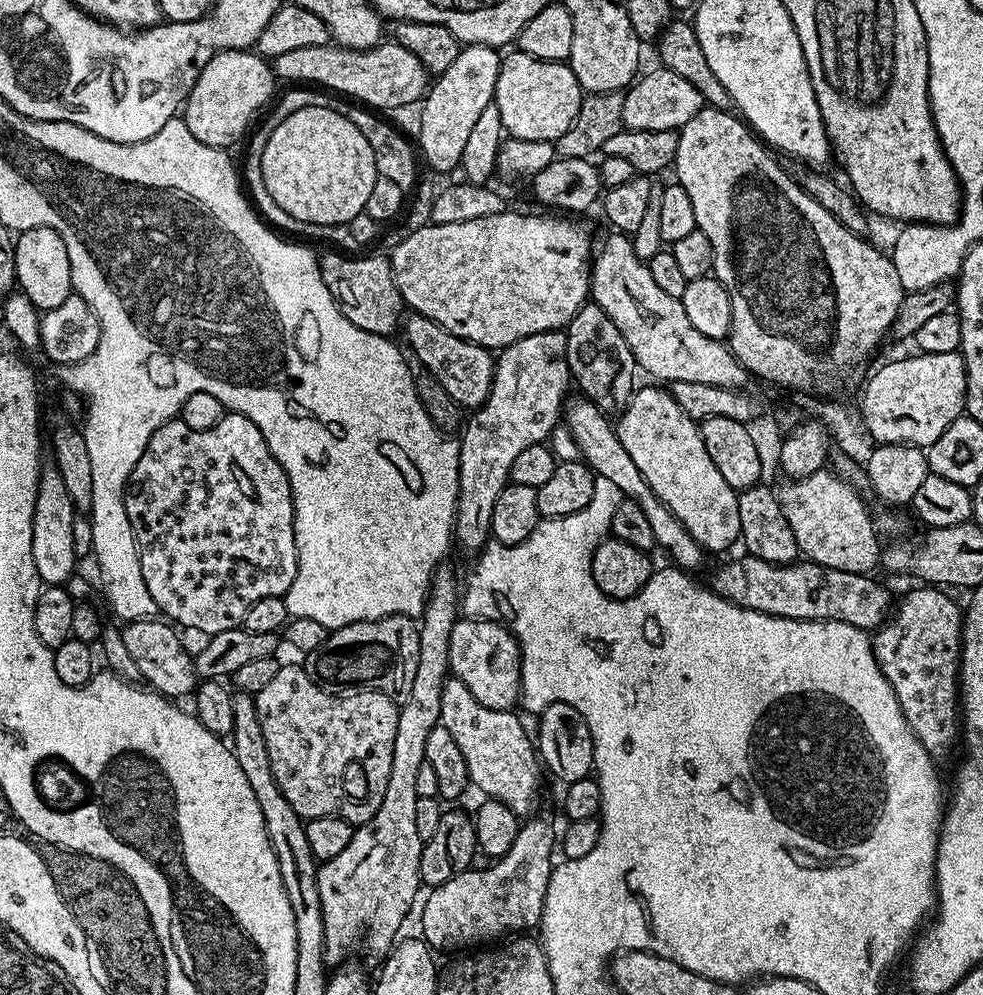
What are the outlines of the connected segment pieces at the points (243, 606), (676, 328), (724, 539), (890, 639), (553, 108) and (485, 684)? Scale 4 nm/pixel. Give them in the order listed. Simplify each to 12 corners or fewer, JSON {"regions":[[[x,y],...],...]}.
{"regions":[[[168,420],[124,490],[181,629],[294,582],[292,487],[258,426]],[[624,234],[592,262],[591,303],[656,382],[744,388],[727,343],[686,318]],[[664,386],[614,427],[650,490],[709,553],[740,540],[738,494]],[[918,586],[871,637],[934,758],[962,736],[964,612]],[[513,50],[494,112],[509,137],[554,142],[585,95],[566,62]],[[457,619],[448,667],[490,710],[520,699],[520,641]]]}

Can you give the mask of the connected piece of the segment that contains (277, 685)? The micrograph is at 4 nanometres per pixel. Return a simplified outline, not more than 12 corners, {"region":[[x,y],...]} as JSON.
{"region":[[284,664],[255,693],[305,821],[382,806],[400,710]]}

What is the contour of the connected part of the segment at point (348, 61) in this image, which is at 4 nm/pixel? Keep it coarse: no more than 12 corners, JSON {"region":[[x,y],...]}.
{"region":[[303,46],[277,81],[372,110],[423,101],[430,73],[406,46]]}

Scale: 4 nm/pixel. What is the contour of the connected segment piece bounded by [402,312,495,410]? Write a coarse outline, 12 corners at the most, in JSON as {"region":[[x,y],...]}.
{"region":[[420,313],[403,332],[452,401],[489,396],[495,357]]}

